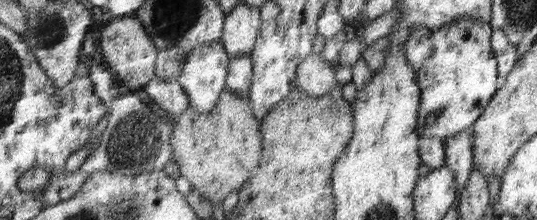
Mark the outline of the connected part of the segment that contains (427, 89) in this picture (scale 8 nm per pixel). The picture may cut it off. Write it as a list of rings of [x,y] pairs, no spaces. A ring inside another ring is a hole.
[[[473,18],[460,20],[443,26],[438,31],[430,31],[419,39],[411,39],[406,46],[406,58],[417,74],[417,83],[421,86],[421,106],[419,118],[421,136],[440,138],[447,142],[451,137],[469,130],[483,115],[484,109],[493,100],[500,87],[497,55],[493,51],[493,26],[490,22],[481,22]],[[435,114],[434,124],[428,124],[428,116]]]

